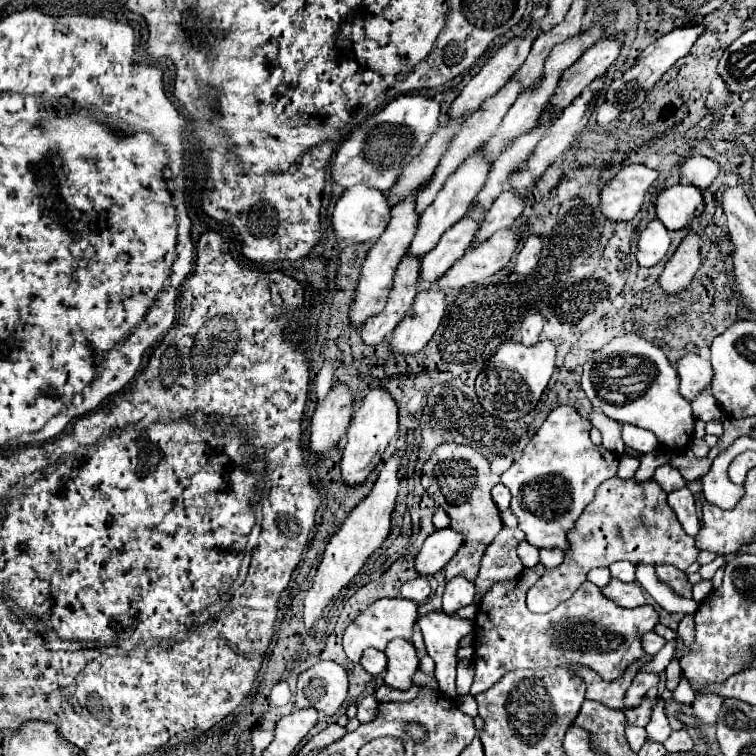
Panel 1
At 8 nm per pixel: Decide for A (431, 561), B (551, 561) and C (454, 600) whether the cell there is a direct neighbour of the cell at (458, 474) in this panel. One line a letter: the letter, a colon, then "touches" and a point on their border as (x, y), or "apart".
A: touches (459, 547)
B: apart
C: touches (461, 576)

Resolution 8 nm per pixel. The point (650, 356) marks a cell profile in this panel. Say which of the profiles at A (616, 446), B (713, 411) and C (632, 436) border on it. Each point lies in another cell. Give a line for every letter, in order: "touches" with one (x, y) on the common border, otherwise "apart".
A: touches (609, 416)
B: touches (692, 410)
C: touches (646, 429)

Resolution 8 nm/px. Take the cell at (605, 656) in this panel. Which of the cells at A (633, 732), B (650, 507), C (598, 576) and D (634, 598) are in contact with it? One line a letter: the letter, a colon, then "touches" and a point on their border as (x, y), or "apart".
A: apart
B: touches (556, 606)
C: touches (593, 583)
D: touches (617, 604)

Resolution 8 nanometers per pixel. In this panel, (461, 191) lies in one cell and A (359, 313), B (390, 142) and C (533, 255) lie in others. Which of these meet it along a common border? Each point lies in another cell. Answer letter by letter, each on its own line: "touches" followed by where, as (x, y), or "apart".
A: touches (412, 238)
B: apart
C: apart

